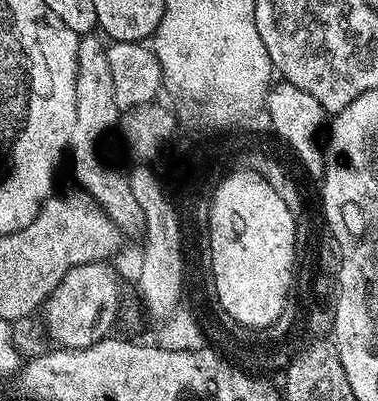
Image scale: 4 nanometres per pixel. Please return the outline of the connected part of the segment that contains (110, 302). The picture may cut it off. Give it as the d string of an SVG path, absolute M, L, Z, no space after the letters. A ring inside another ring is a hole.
M106 261L81 264L69 272L53 288L41 307L41 321L47 329L47 337L56 347L65 350L89 348L112 333L121 318L119 302L119 278Z

